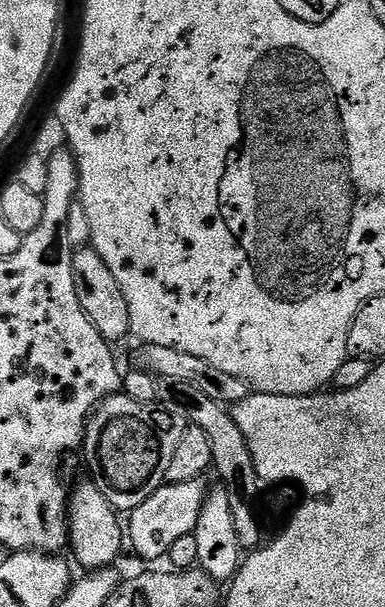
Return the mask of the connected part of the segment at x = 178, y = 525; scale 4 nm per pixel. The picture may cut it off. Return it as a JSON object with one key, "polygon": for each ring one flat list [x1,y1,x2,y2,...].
{"polygon":[[201,478,177,484,165,482,154,494,150,494,150,498,146,498,146,502,132,509,126,520,126,540,130,548,144,560,163,561,170,546,174,546,178,538,193,535,196,531,198,514,210,491,210,484,206,481,207,479]]}

